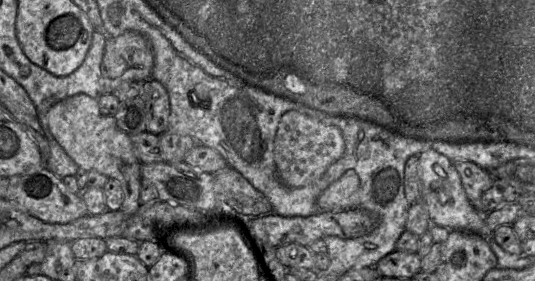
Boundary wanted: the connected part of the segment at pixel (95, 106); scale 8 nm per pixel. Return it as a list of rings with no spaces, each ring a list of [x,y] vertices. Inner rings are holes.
[[[77,94],[53,105],[47,113],[48,130],[80,169],[97,171],[117,180],[123,191],[121,211],[134,214],[140,206],[141,163],[130,136],[118,126],[114,116],[101,112],[98,99]]]

